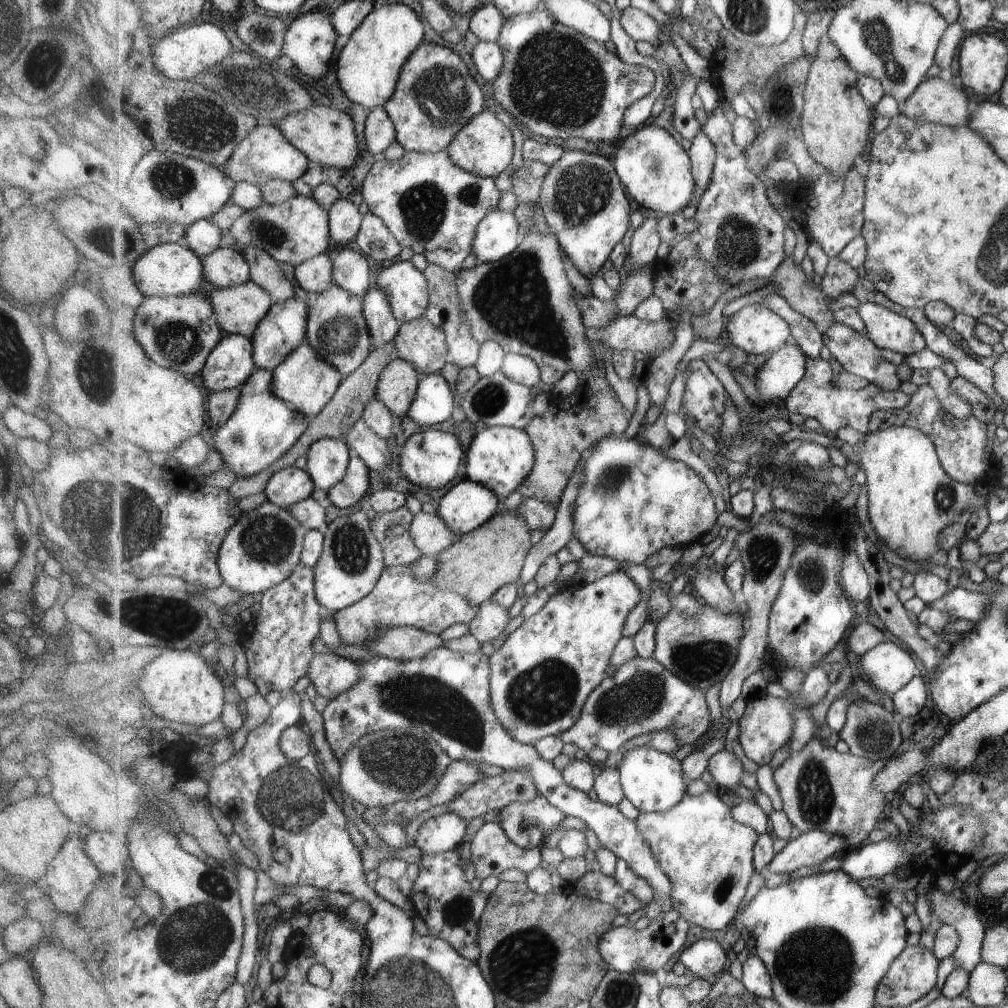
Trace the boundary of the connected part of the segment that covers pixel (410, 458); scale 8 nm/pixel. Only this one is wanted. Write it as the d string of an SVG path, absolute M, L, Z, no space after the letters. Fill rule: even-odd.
M427 430L411 435L401 447L398 470L409 482L429 489L447 486L461 468L463 448L459 437L439 430Z

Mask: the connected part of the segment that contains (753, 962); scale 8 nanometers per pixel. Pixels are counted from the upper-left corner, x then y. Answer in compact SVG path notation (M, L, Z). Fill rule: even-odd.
M756 955L743 963L742 983L745 988L762 999L774 996L774 982L767 965Z

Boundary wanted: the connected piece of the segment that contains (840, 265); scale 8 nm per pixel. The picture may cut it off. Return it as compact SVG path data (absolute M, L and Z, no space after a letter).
M832 257L826 275L822 278L821 288L827 298L839 300L845 293L853 293L856 286L863 279L857 274L856 268L837 257Z

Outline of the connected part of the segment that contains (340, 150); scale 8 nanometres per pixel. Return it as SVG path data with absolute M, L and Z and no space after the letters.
M314 105L301 112L292 112L277 125L284 135L301 151L310 157L311 163L329 168L351 170L361 160L361 148L355 134L353 118L325 105Z

